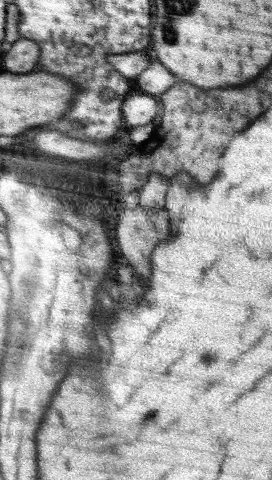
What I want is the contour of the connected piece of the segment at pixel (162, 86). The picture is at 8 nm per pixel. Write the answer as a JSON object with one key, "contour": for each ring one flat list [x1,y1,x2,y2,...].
{"contour":[[151,57,149,65,142,74,139,74,133,81,134,85,142,92,153,96,159,101,159,96,167,92,178,79,167,68,161,65,155,57]]}

